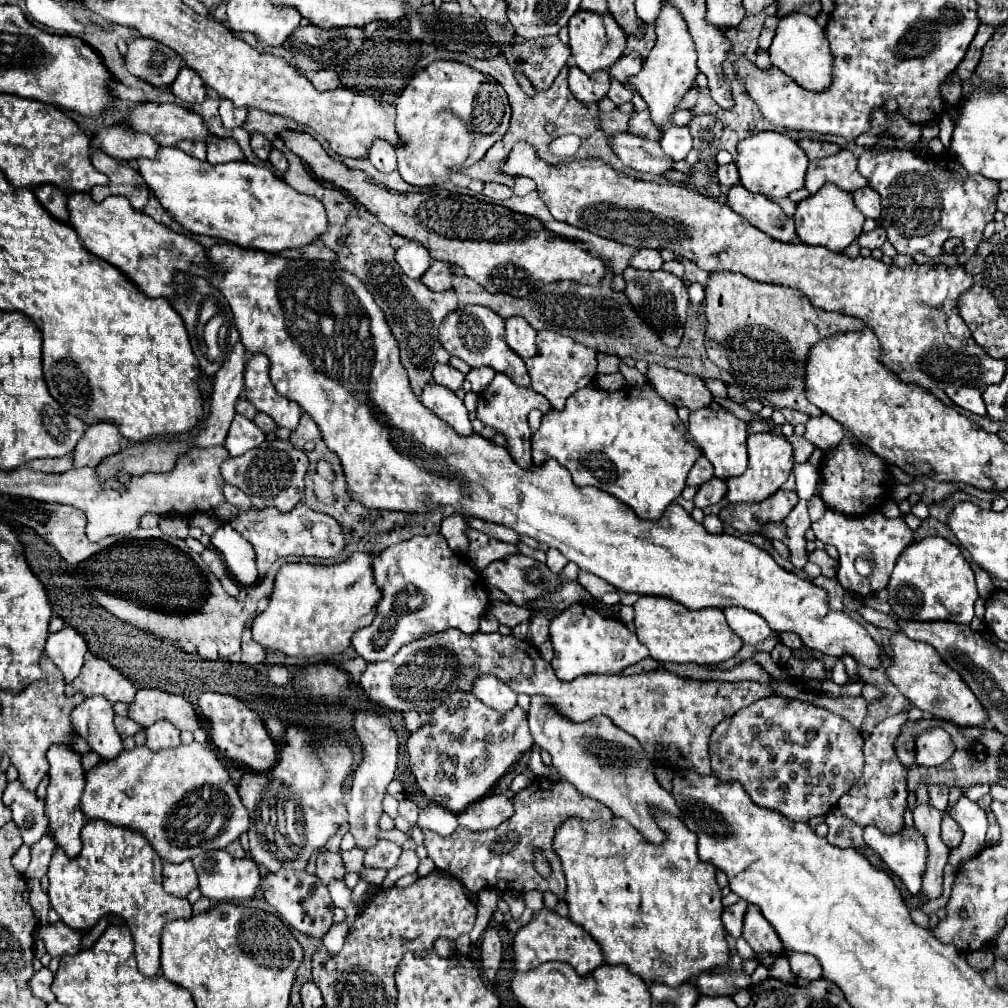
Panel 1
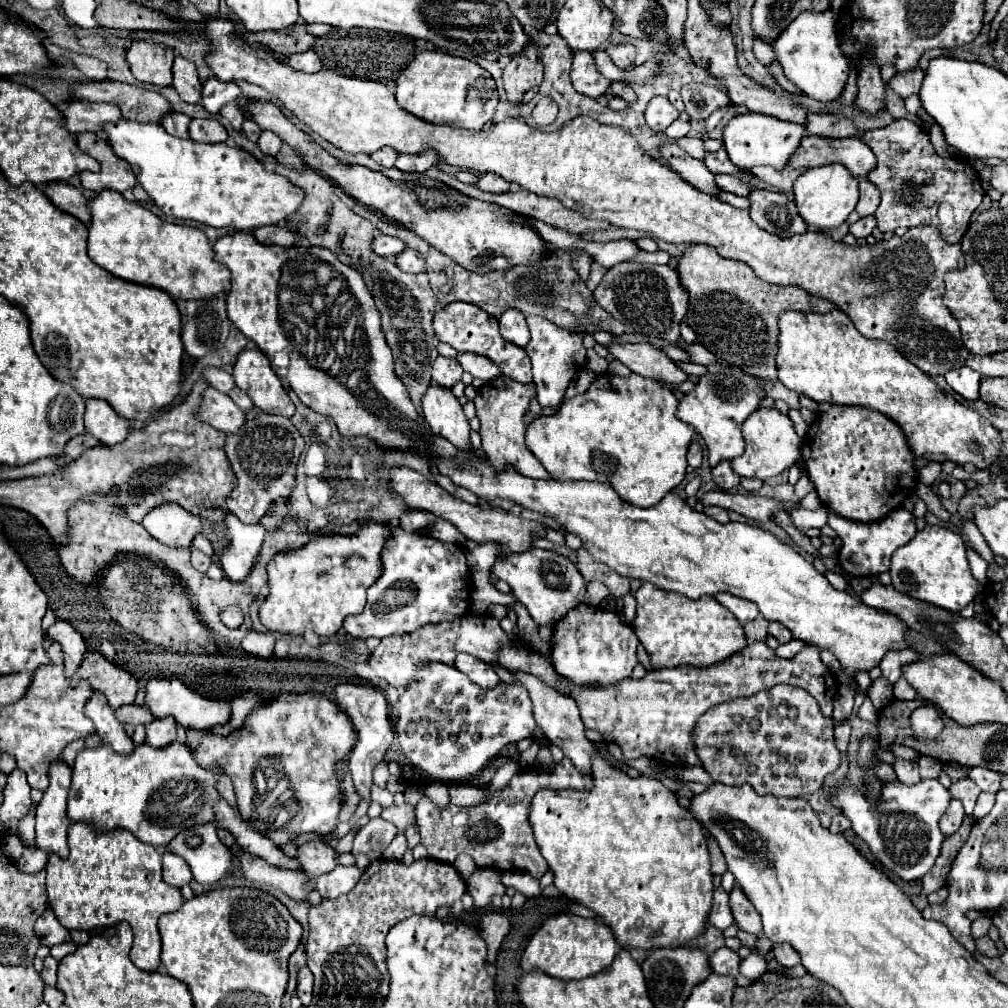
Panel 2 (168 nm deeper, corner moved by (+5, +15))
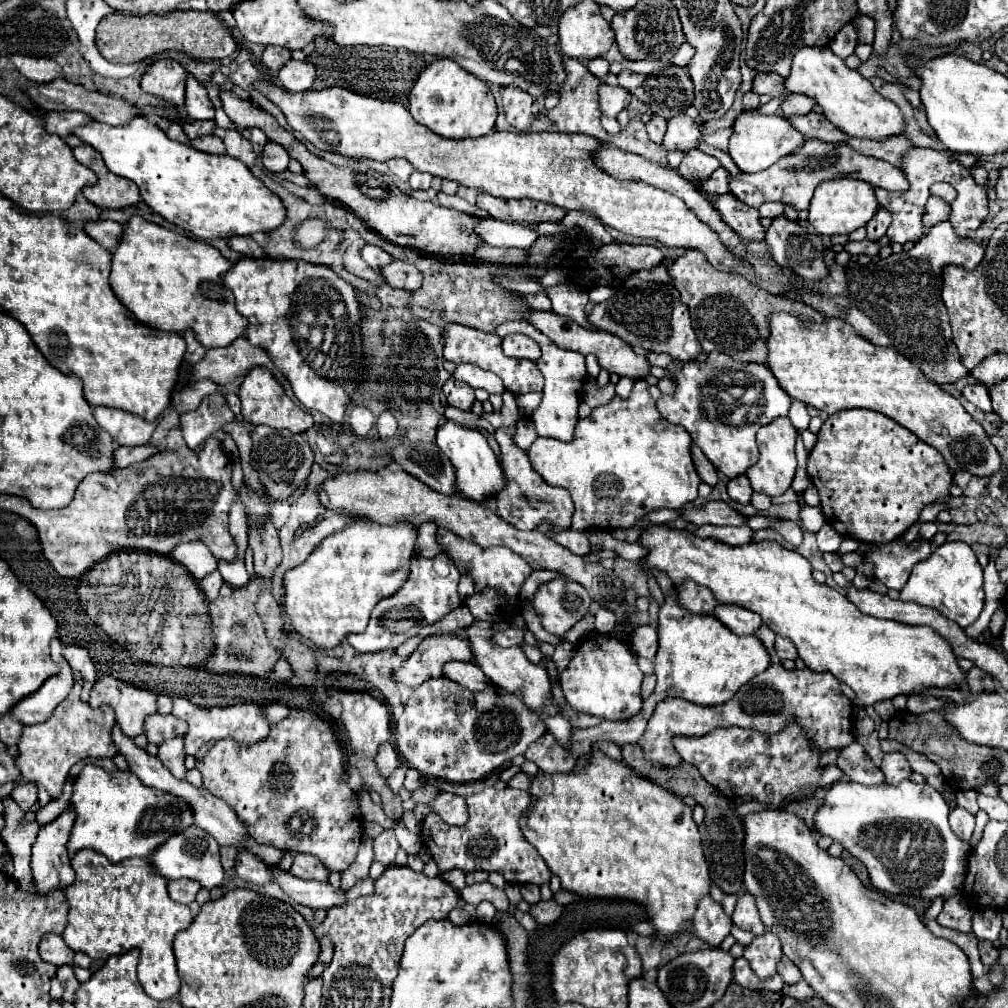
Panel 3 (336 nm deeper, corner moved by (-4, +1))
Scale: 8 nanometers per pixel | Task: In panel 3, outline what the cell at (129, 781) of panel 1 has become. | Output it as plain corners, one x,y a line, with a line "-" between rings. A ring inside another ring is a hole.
87,764
79,772
73,786
71,804
77,812
67,844
71,856
83,848
91,848
107,856
111,862
121,862
123,858
135,856
151,858
165,840
195,824
193,810
185,798
145,786
129,770
107,772
105,768
93,764

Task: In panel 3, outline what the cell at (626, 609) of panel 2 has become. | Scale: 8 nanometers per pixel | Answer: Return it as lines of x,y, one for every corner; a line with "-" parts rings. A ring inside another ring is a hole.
651,624
639,626
639,628
633,632
631,644
633,644
633,652
635,652
637,656
643,656
643,658
653,660
655,650
657,650
657,630
655,630

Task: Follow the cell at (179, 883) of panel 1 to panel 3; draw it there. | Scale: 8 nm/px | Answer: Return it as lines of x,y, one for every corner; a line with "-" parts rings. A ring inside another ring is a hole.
179,878
179,880
171,880
169,882
169,896
171,900
179,902
179,904
191,904
199,892
199,882
191,882
187,878

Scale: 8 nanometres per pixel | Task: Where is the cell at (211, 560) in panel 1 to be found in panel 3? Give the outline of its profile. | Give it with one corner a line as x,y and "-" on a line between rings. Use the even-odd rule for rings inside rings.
217,570
211,572
211,574
207,574
207,576
201,580
201,588
207,592
209,600
219,596
219,588
221,588
221,584
223,584
223,578
221,578
221,574
219,574

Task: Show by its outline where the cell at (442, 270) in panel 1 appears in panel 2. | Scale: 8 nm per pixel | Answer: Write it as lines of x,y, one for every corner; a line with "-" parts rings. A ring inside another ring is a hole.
406,248
404,252
400,252
396,256
396,264
398,268
402,268
402,272
412,272
412,274
418,274
418,272
424,272
426,270
426,260
420,252
412,250
412,248

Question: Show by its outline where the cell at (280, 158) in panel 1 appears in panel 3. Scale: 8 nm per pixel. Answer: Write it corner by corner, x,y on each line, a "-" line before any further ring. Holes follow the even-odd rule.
267,142
265,144
265,150
263,150
261,158
263,158
263,166
269,172
283,172
283,170
287,170
287,164
291,160
289,152
281,144
275,144
275,142

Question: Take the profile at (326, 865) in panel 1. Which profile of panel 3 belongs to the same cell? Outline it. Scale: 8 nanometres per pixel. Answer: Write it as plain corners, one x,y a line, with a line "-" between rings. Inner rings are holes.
295,854
293,856
293,866
291,866
291,874
295,874
297,878
305,878
305,880
319,880
319,882
329,882
329,868
323,866
323,862
317,856
311,854

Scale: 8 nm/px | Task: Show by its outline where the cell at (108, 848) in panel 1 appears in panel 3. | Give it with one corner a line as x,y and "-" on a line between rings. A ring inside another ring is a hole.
79,850
71,858
71,866
75,870
75,882
63,890
69,904
67,926
63,932
63,940
67,942
67,946
75,952
85,952
91,958
109,958
113,954
123,954
131,948
139,948
139,982
143,990
155,1000
173,998
179,992
181,984
173,956
173,936
191,924
193,916
189,912
189,906
173,902
169,898
167,878
151,868
151,862
147,860
129,858
119,864
111,864
107,862
107,858
103,858
103,854
95,854
95,850

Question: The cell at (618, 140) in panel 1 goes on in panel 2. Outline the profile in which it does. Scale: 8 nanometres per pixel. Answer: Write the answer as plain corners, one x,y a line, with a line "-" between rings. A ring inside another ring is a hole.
664,146
662,148
662,156
670,162
670,168
674,172
678,172
688,184
692,184
694,188
708,192
710,196
718,196
722,190
718,188
714,174
708,172
706,164
702,160
694,160
690,158
682,148
678,146

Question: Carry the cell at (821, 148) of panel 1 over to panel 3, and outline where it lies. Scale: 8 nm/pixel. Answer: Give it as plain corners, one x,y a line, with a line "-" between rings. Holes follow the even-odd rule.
889,136
885,140
863,140
863,138
847,138
847,144
865,154
865,156
873,156
873,158
881,158
893,166
899,166
901,156
905,154
905,150
909,150
913,144
909,140
905,140
903,136

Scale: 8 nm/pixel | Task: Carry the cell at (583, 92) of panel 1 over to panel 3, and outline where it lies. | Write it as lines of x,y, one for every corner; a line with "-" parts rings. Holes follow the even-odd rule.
601,84
597,90
597,98
599,98
599,110
605,116
617,116
631,100
631,94
627,90
623,90
621,86
609,86
609,84

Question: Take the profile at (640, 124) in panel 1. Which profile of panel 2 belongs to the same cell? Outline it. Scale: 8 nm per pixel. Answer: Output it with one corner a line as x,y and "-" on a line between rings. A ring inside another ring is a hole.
656,96
646,108
646,122
654,132
664,132
664,128
668,128
678,118
678,114
680,112
670,104
666,96

